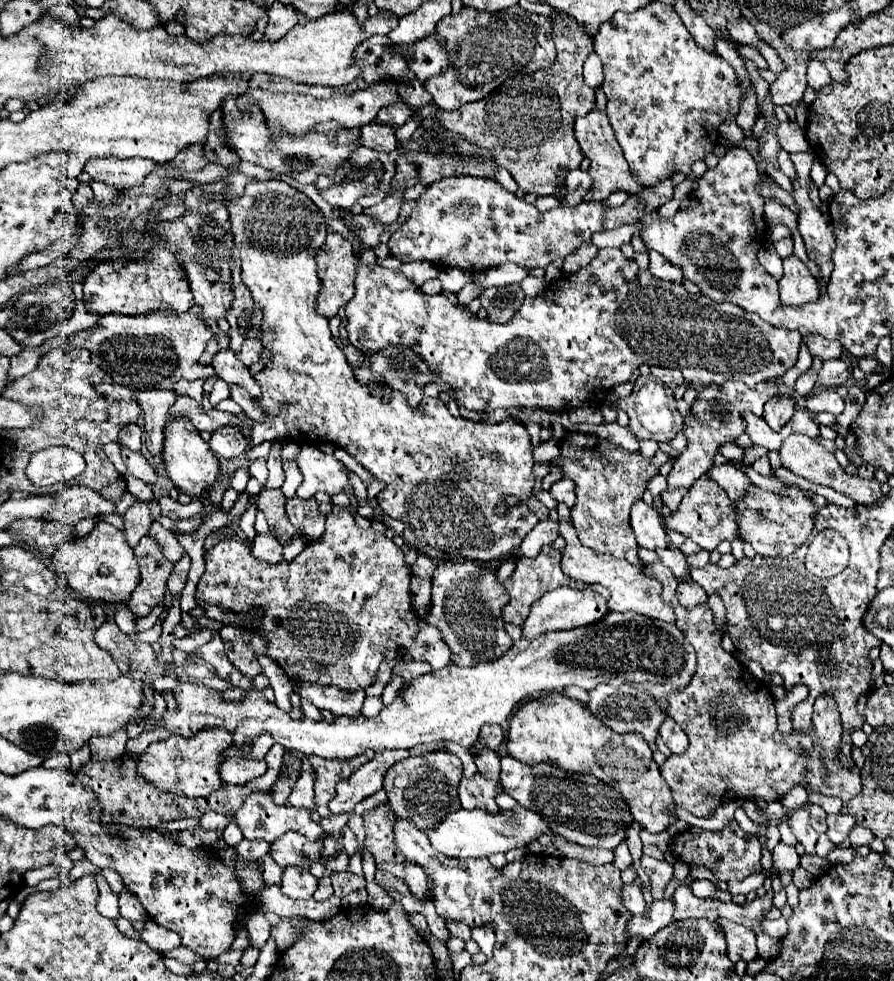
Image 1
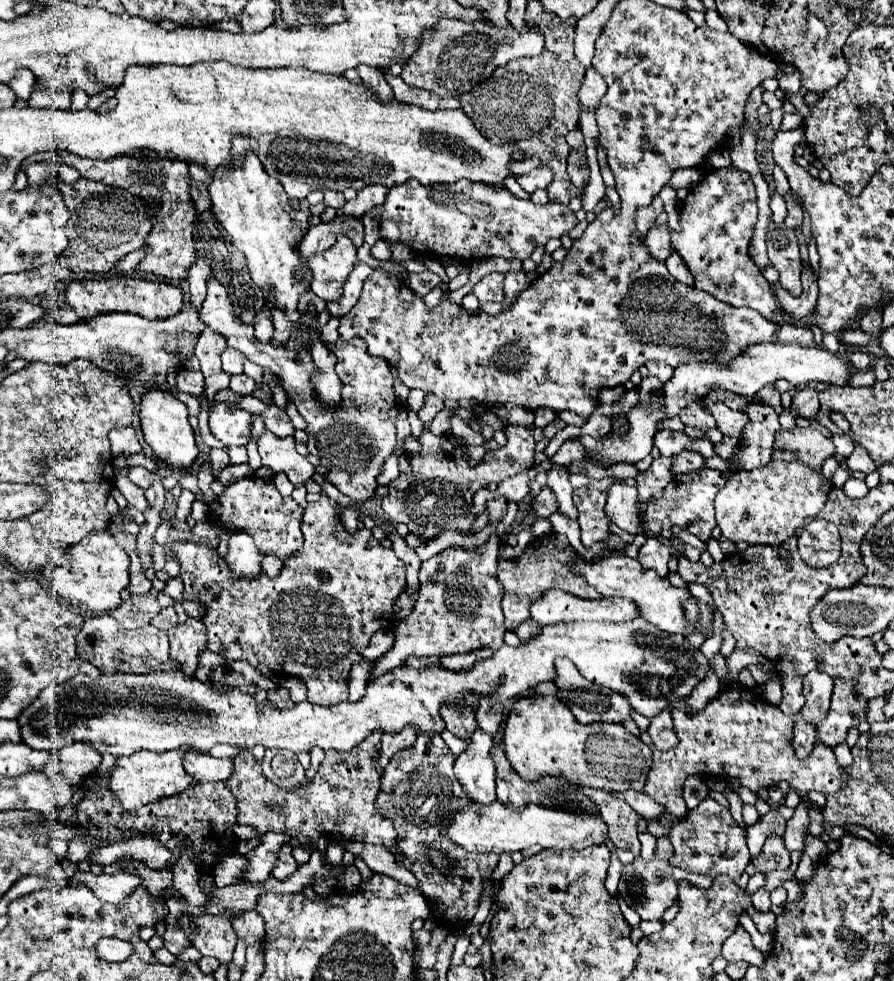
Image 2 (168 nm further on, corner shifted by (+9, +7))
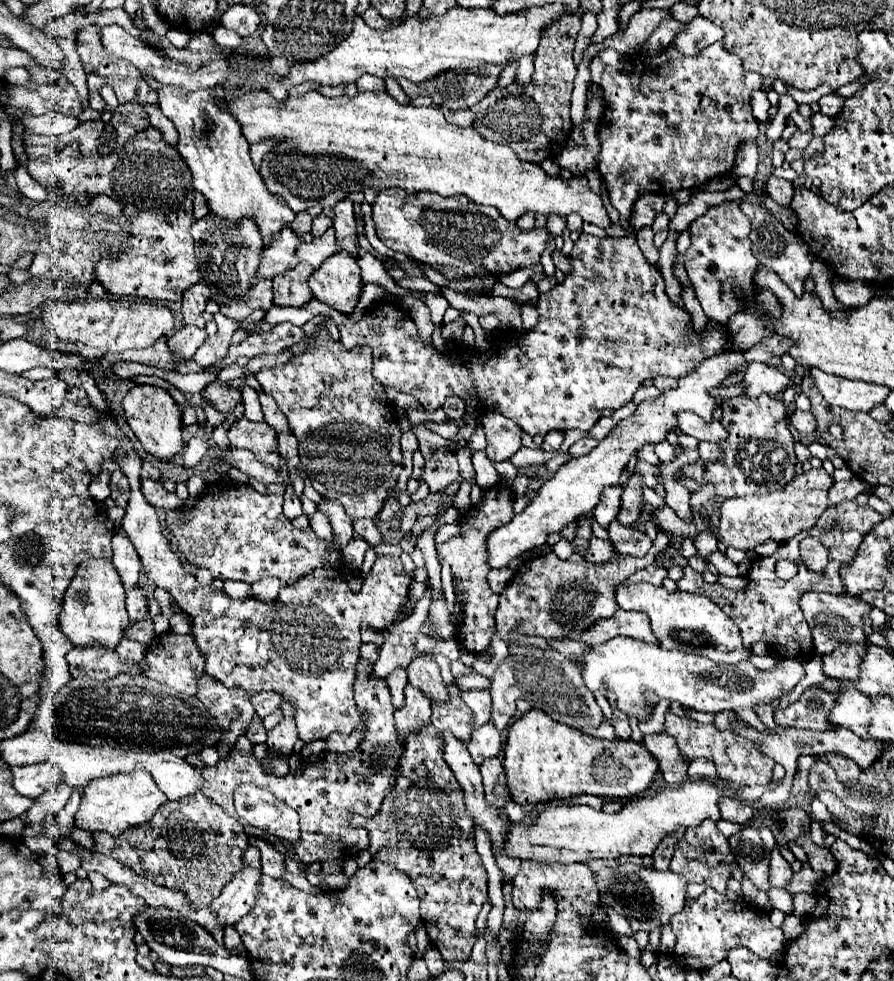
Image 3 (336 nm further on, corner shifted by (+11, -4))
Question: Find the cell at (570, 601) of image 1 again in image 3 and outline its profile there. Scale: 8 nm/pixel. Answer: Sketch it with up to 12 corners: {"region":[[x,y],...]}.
{"region":[[617,610],[571,638],[589,646],[615,636],[657,644],[649,616]]}

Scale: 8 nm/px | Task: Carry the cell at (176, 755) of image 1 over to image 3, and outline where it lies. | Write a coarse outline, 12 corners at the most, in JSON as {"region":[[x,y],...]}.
{"region":[[149,772],[97,778],[75,828],[113,838],[167,802]]}

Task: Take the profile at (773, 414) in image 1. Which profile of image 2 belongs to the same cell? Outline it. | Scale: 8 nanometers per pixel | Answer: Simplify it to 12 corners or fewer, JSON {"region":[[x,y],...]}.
{"region":[[767,403],[745,411],[743,449],[737,469],[767,465],[775,451],[779,415]]}

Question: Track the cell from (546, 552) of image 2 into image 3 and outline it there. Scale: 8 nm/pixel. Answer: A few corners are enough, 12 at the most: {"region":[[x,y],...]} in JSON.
{"region":[[549,552],[523,562],[499,596],[499,636],[561,640],[617,610],[615,588],[645,558],[591,564]]}

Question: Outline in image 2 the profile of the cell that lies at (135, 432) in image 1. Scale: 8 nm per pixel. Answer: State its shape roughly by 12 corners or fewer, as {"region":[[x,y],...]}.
{"region":[[135,429],[109,431],[113,455],[141,453]]}

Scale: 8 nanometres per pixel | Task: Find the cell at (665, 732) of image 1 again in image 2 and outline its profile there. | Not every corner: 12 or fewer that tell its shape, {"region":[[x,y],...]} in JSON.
{"region":[[669,709],[651,719],[655,749],[669,751],[679,743]]}

